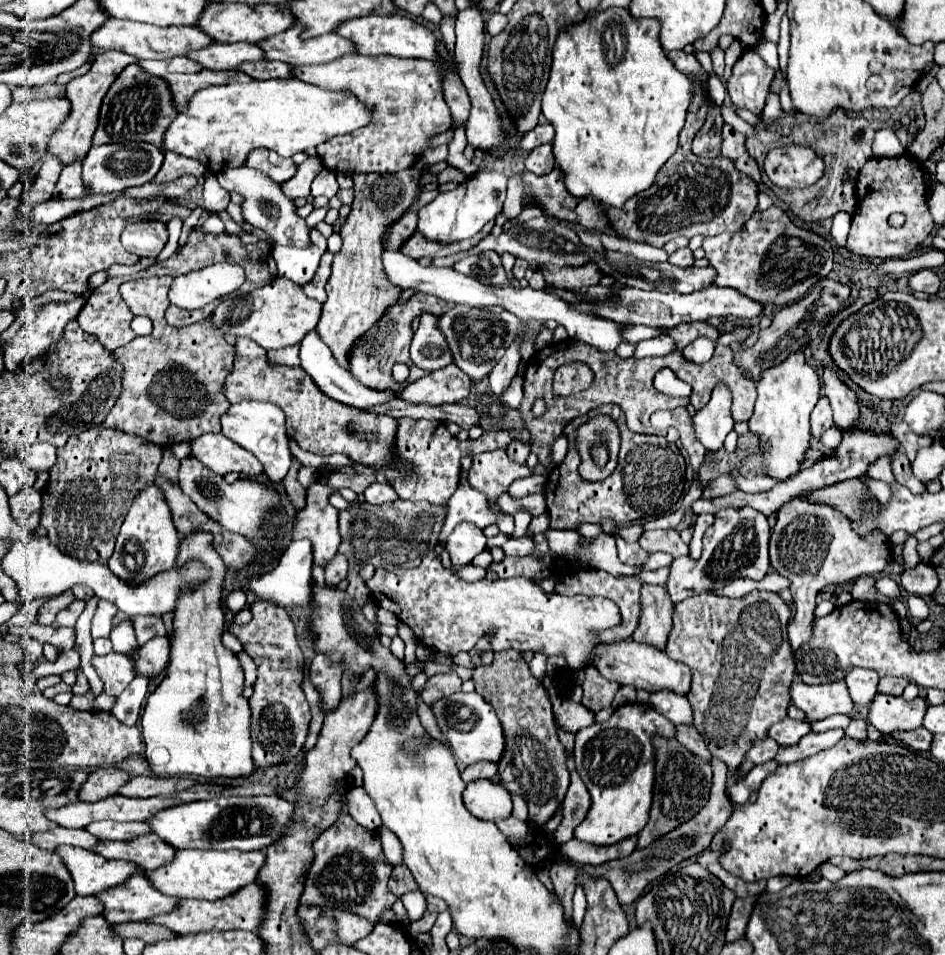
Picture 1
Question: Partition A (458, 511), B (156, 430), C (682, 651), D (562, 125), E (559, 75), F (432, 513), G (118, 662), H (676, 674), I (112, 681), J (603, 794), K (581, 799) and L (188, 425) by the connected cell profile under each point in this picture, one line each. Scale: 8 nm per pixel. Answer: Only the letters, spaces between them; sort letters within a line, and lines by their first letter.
A
B L
C
D E
F
G I
H
J
K

